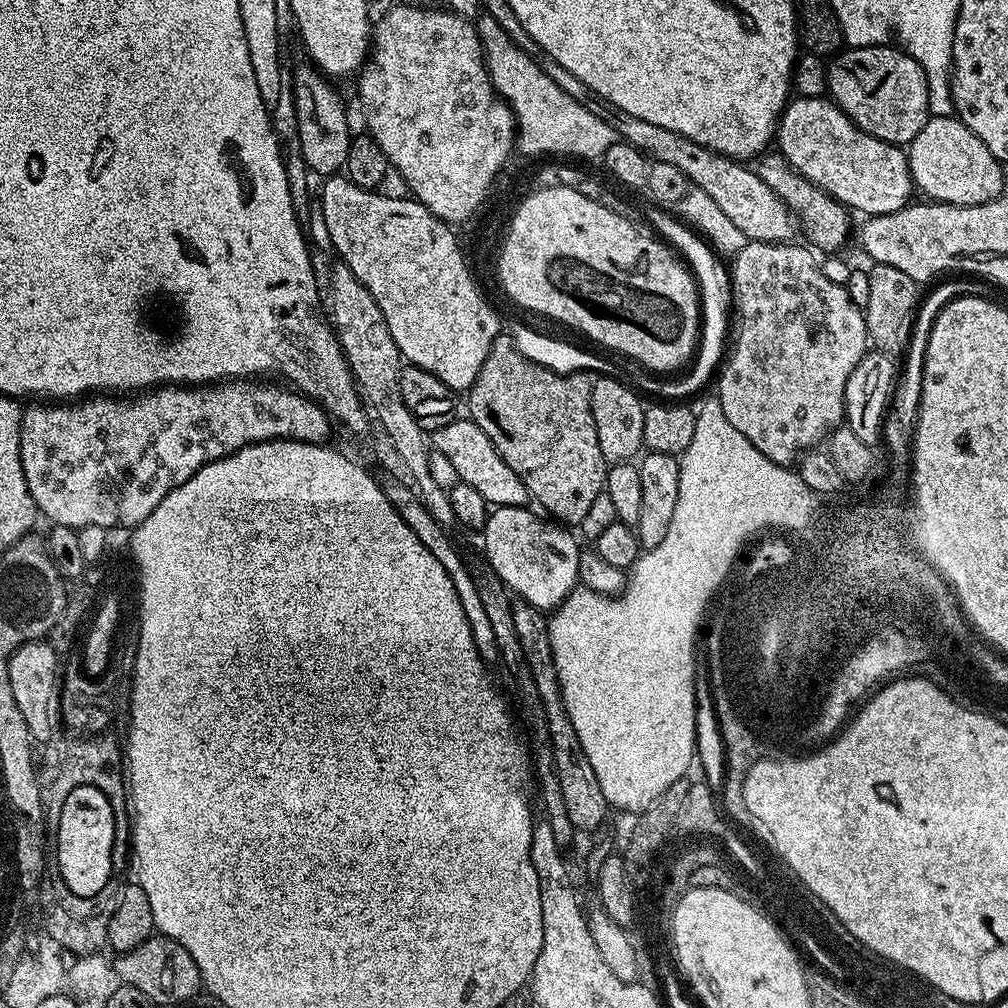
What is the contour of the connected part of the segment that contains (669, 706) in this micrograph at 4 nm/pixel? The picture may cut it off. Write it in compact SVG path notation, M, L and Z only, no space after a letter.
M719 399L704 400L700 408L695 409L696 421L694 422L694 438L690 438L690 446L679 457L680 477L678 478L678 503L674 506L674 519L670 522L670 531L666 533L666 538L658 542L658 546L647 549L640 559L632 565L627 573L627 583L622 594L613 598L611 595L603 596L594 590L583 586L572 589L559 608L551 613L548 622L548 633L550 634L550 646L552 647L552 657L554 666L558 670L558 682L560 692L564 696L564 706L568 709L570 722L576 728L578 742L586 750L586 758L590 758L590 766L594 766L594 774L598 777L598 786L602 786L602 794L606 794L606 802L613 809L625 808L633 814L641 814L652 805L655 800L678 779L689 775L688 767L694 764L696 756L695 740L695 712L696 712L696 631L700 628L700 619L704 616L704 607L713 603L718 589L725 583L726 577L733 571L732 563L736 560L736 555L740 552L740 547L747 542L748 536L764 532L765 524L804 524L804 520L809 520L812 513L812 496L810 486L802 482L799 471L783 464L770 462L762 450L750 442L739 432L735 426L730 426L726 418L726 410L722 410Z

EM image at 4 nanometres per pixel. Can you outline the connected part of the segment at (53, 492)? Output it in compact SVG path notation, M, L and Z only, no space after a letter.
M241 378L231 382L217 382L211 386L157 386L143 394L137 395L136 400L131 404L131 399L117 398L112 394L96 394L91 398L81 399L79 402L36 402L33 408L25 407L22 412L22 427L20 430L20 453L22 454L22 468L28 473L26 484L30 490L30 496L34 498L37 513L48 520L52 520L53 525L61 524L67 528L81 529L86 526L102 526L109 530L115 528L125 528L131 530L170 494L186 478L190 478L202 466L206 466L215 460L221 460L224 456L234 454L242 450L248 444L257 444L267 440L301 440L307 444L323 444L329 438L328 424L330 417L320 405L309 400L307 396L300 395L291 387L280 382L253 382L248 378Z

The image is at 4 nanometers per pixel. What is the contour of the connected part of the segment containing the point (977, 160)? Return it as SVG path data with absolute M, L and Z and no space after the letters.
M955 115L929 118L906 151L912 183L928 195L925 197L929 201L974 206L1005 195L1001 161L996 160L994 154L986 150L982 138L974 135Z

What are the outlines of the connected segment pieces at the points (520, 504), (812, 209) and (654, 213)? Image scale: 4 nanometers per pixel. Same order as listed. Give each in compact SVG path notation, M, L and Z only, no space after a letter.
M471 418L452 420L446 426L435 429L430 439L431 447L446 454L446 458L454 465L454 470L458 470L460 483L474 486L474 490L482 494L489 506L523 508L529 503L530 497L526 486L522 486L522 478L518 478L518 474L514 474L514 470L506 466L502 454L494 450L494 442L490 442L486 434L482 434L482 430Z
M765 151L755 161L754 171L762 178L762 182L766 182L766 186L770 186L770 190L774 190L774 194L778 194L778 198L782 198L788 211L796 217L799 231L808 235L807 243L813 249L836 252L847 242L848 231L852 228L851 222L848 221L849 209L839 204L833 196L827 196L821 188L814 186L806 178L802 178L802 174L795 172L779 151Z
M647 205L646 218L656 228L655 233L664 239L684 260L691 270L697 283L698 295L701 305L701 331L698 336L697 350L694 354L690 369L691 374L684 375L680 380L676 378L661 378L649 376L642 382L644 389L652 392L653 397L664 400L682 400L700 388L704 387L708 380L717 373L724 358L726 350L726 326L730 324L731 289L720 274L717 253L711 248L699 233L696 233L687 223L680 220L673 213L668 214L667 209L657 205Z

